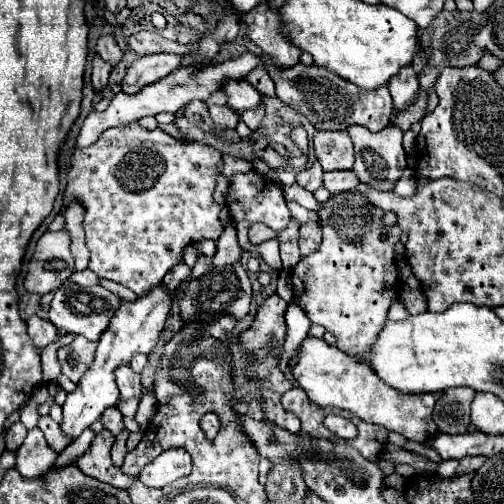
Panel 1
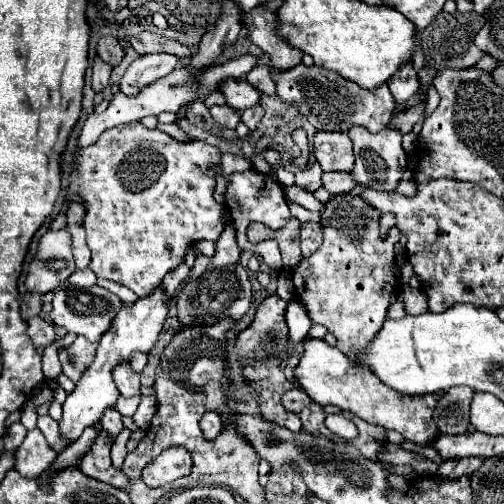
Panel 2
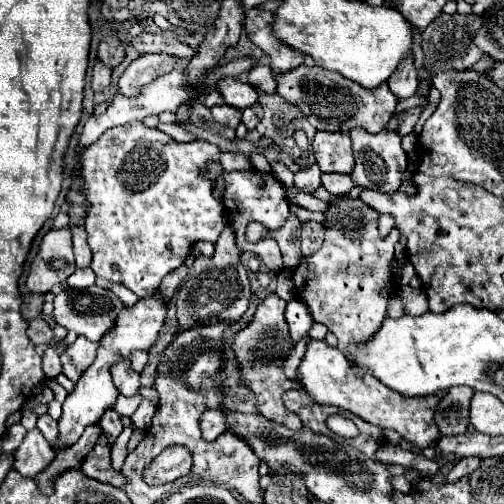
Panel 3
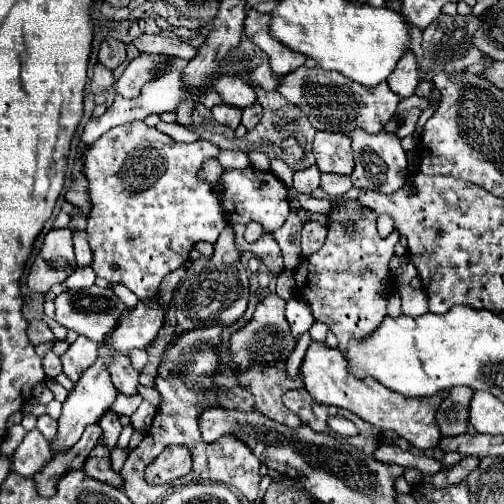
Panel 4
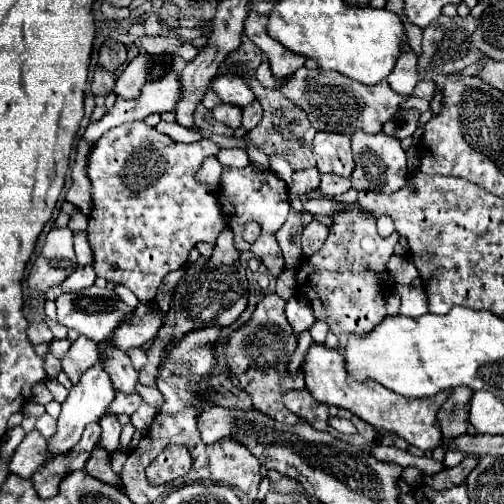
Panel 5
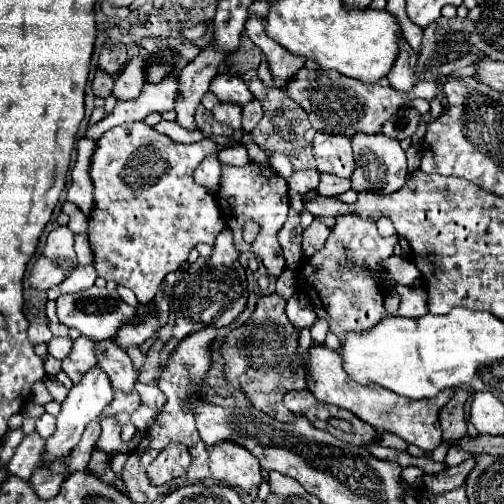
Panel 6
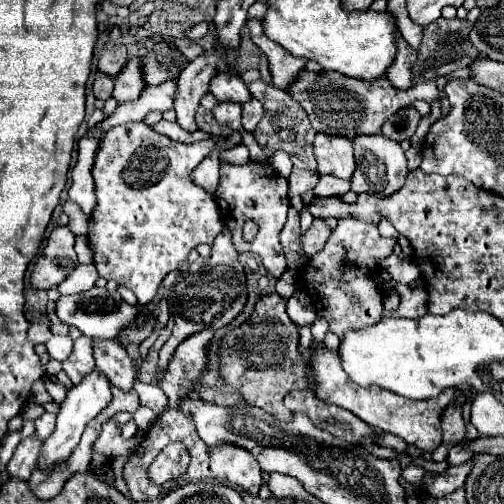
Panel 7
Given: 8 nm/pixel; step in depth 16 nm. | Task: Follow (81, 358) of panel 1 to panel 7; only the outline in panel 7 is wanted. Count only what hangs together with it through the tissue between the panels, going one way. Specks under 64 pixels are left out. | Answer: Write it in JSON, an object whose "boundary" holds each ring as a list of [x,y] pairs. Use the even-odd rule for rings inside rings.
{"boundary":[[[80,336],[74,342],[74,348],[70,352],[70,356],[62,362],[64,372],[68,374],[68,378],[72,380],[72,384],[80,384],[82,376],[88,374],[94,368],[94,346],[92,340],[88,336]]]}

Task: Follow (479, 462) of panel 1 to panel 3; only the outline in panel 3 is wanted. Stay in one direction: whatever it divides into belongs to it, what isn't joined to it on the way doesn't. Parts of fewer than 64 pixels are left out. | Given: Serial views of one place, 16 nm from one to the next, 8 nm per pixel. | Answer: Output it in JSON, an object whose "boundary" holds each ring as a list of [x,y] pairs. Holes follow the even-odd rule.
{"boundary":[[[460,458],[460,462],[454,466],[454,470],[448,474],[448,476],[442,476],[442,474],[436,474],[436,476],[430,476],[432,482],[436,484],[446,484],[446,482],[456,482],[460,480],[462,476],[468,476],[472,474],[478,466],[482,464],[480,458]]]}

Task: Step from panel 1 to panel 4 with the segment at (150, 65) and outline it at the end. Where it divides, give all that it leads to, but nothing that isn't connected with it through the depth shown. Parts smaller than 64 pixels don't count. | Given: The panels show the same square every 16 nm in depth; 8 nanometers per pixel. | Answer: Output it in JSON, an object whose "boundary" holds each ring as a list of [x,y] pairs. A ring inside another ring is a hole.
{"boundary":[[[140,54],[128,64],[124,74],[116,82],[116,92],[122,94],[124,98],[134,98],[140,94],[140,88],[144,84],[170,72],[172,64],[174,64],[174,58],[164,54]]]}

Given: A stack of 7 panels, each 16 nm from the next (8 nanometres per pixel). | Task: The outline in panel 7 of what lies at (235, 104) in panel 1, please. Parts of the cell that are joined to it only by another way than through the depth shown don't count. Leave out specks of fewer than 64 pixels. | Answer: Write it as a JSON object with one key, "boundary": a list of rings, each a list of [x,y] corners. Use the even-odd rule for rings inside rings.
{"boundary":[[[218,72],[210,80],[210,92],[218,98],[218,102],[246,104],[252,98],[244,80],[240,76],[232,76],[230,72]]]}

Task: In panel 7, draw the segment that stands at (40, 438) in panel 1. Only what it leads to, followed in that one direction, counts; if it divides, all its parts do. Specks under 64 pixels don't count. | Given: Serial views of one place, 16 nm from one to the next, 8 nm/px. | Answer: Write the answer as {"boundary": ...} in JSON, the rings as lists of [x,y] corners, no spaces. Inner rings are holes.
{"boundary":[[[36,434],[24,438],[18,444],[18,448],[14,450],[14,456],[6,466],[8,474],[16,476],[20,480],[28,480],[32,470],[36,470],[36,464],[38,464],[38,458],[40,458],[40,450],[42,450],[42,440]]]}

